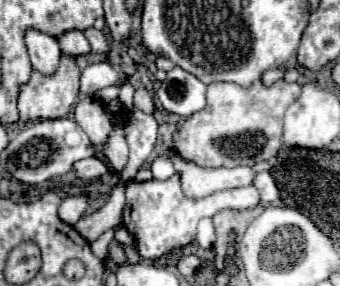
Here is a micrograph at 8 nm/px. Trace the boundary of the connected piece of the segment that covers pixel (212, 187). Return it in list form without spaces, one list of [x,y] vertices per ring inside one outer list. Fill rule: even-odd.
[[[170,151],[170,159],[174,161],[176,171],[180,173],[182,191],[186,197],[206,197],[210,193],[216,193],[220,189],[230,187],[248,187],[254,183],[256,171],[252,167],[218,167],[218,169],[206,169],[200,165],[194,165],[190,161],[184,161],[178,153]]]

